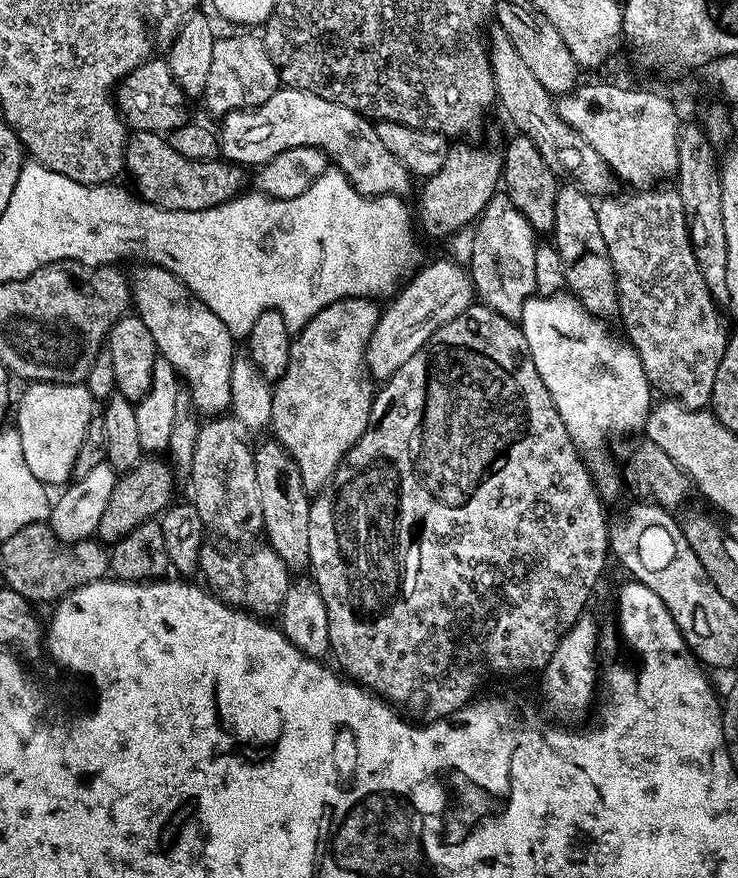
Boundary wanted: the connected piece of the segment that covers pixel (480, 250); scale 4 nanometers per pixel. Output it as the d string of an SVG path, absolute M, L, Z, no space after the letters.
M498 192L492 196L477 219L477 226L478 228L472 236L472 264L470 263L470 275L475 295L478 297L479 303L485 304L487 308L493 308L495 312L502 314L508 320L519 321L522 306L536 292L534 254L538 243L537 233L518 208L512 204L511 198L504 192Z

